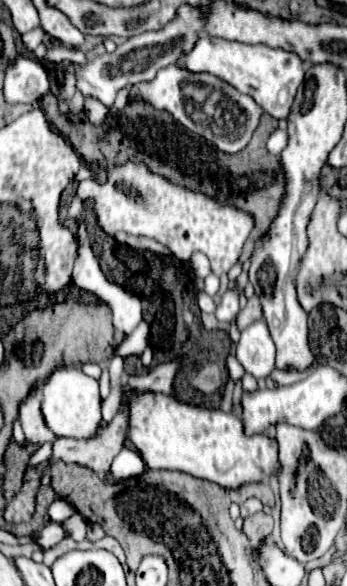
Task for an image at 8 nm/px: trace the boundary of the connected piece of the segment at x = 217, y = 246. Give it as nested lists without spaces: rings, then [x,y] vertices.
[[[128,161],[124,165],[112,165],[108,169],[104,183],[100,183],[96,179],[82,181],[78,195],[94,201],[98,225],[108,235],[114,235],[116,231],[126,231],[130,235],[144,235],[144,237],[156,239],[158,243],[168,247],[172,251],[172,255],[180,261],[188,261],[192,257],[192,253],[200,251],[210,259],[212,271],[216,275],[228,273],[238,263],[238,259],[242,255],[242,247],[254,227],[252,215],[248,215],[246,211],[240,211],[238,207],[232,207],[232,203],[220,203],[218,199],[200,195],[200,191],[190,191],[186,187],[180,187],[180,185],[164,179],[162,175],[154,175],[152,171],[148,171],[148,167],[144,167],[144,163],[134,163],[134,161]]]

